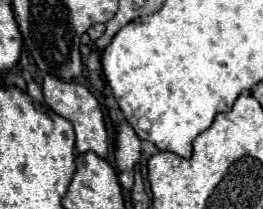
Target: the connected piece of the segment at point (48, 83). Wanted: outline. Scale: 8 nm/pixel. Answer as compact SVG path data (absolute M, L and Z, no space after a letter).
M47 74L43 78L43 96L45 96L45 104L51 110L55 110L59 116L71 120L71 124L75 128L75 134L77 134L75 146L81 154L93 150L97 156L107 158L107 154L109 154L109 134L107 134L107 128L105 128L102 106L93 92L89 92L83 84L79 84L75 80L61 80L57 76Z

